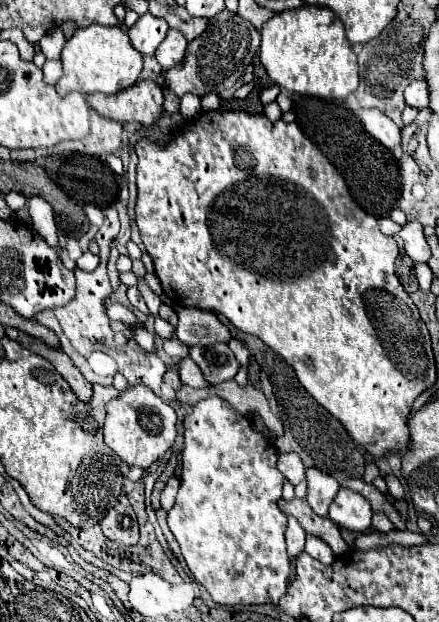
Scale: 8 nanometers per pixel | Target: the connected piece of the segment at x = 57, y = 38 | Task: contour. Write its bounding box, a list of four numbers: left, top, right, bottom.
[40,27,66,59]

